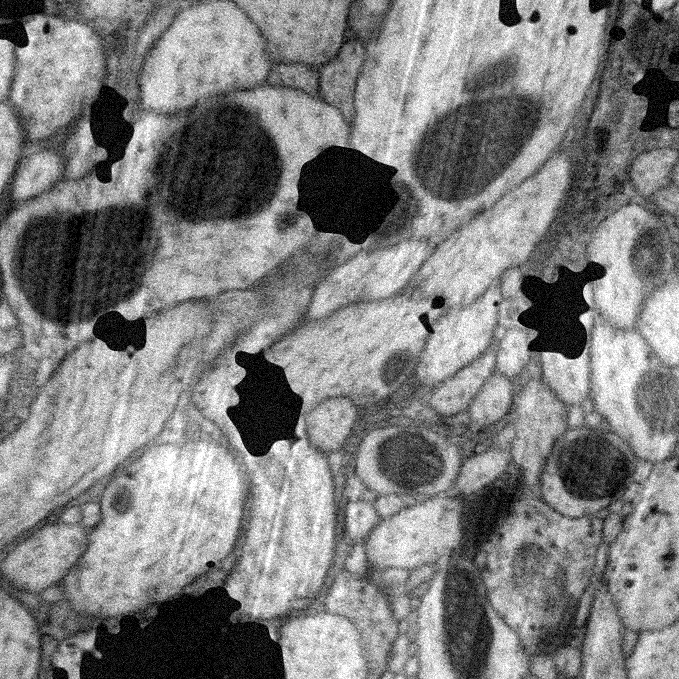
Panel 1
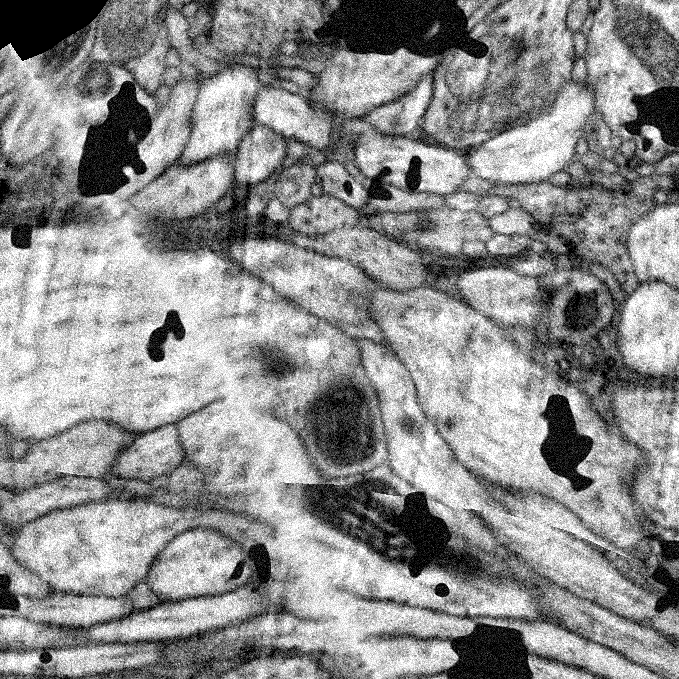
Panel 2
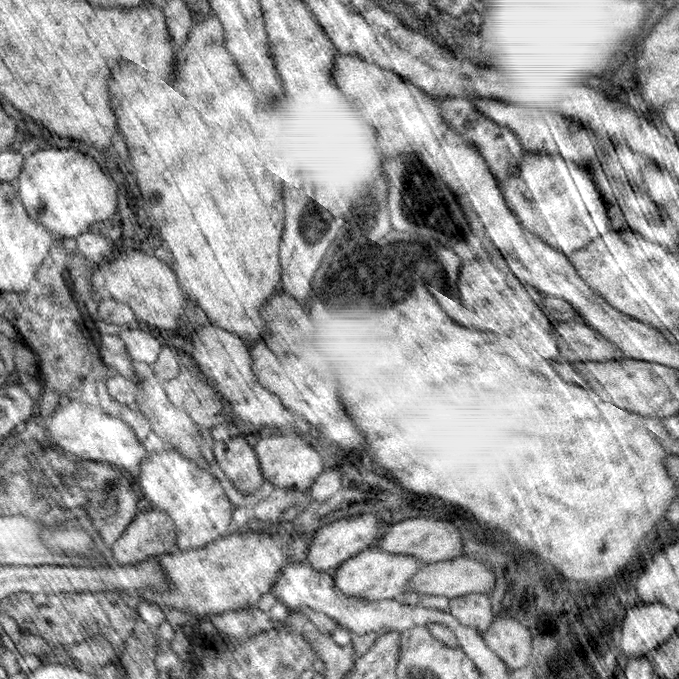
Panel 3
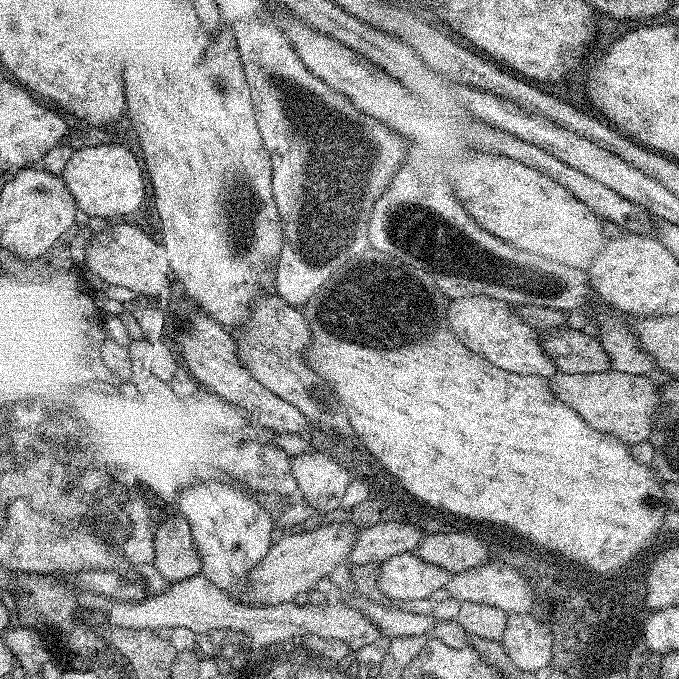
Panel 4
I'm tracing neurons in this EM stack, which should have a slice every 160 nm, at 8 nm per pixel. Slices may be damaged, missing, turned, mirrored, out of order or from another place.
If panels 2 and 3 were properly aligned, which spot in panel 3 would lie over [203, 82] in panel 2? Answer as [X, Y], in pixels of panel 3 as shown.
[341, 630]

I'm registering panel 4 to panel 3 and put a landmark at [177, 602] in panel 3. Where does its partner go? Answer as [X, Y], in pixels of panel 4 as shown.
[216, 621]

